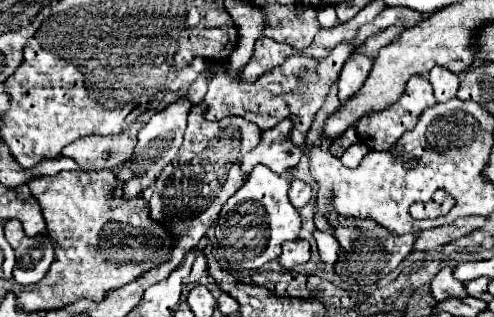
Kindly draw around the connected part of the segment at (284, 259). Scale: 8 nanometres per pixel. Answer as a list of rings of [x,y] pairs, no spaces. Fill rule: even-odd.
[[[303,238],[283,242],[283,252],[279,256],[279,264],[285,270],[293,270],[299,264],[305,264],[309,260],[309,242]]]

